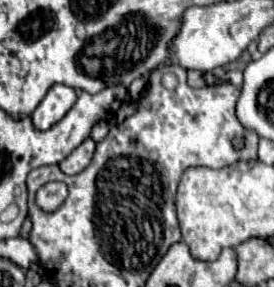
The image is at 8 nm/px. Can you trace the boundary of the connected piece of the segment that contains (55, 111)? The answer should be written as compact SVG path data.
M55 83L43 101L37 105L37 109L31 113L31 123L37 131L47 131L55 123L59 123L67 111L73 107L77 99L77 91L73 87L67 87L63 83Z

